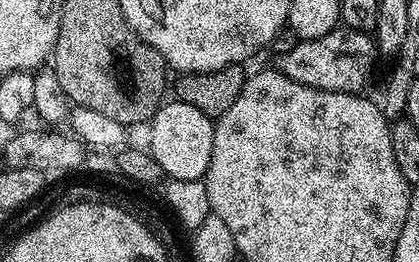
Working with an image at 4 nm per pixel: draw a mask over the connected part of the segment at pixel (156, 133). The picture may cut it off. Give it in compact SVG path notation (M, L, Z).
M176 99L164 102L149 122L148 152L159 163L163 173L170 179L202 180L210 165L211 149L214 147L214 120L189 103Z

